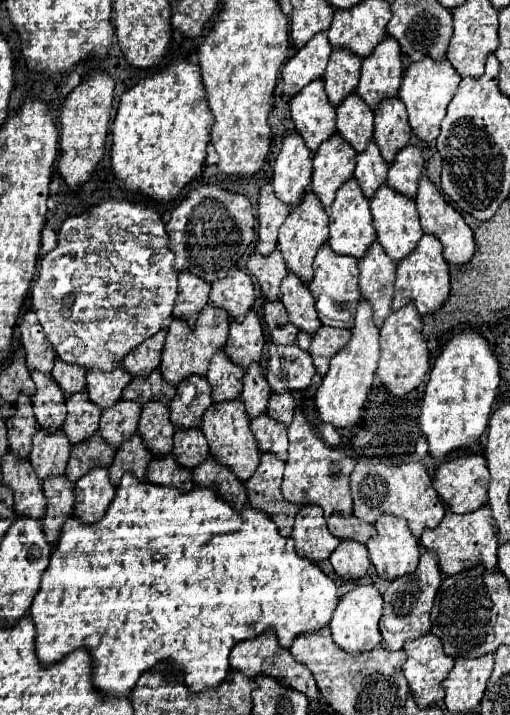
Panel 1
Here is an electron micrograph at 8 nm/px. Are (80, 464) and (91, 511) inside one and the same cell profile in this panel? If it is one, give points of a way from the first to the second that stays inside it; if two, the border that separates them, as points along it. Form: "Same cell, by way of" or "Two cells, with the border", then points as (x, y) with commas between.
Two cells, with the border (74, 483), (77, 480), (80, 480), (81, 476), (88, 474), (89, 470), (91, 468), (95, 468), (95, 466), (102, 466), (108, 469)

